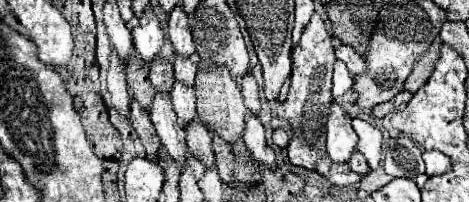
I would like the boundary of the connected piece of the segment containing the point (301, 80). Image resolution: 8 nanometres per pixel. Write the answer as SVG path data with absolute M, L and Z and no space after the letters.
M312 16L308 26L302 32L300 44L292 52L292 84L286 100L276 106L280 118L288 120L292 126L292 140L288 144L288 158L292 164L314 170L326 176L334 186L352 186L362 180L360 174L354 174L348 164L330 162L324 142L326 142L326 120L328 110L334 102L332 98L332 66L334 66L334 46L332 36L326 30L326 24L320 16Z

